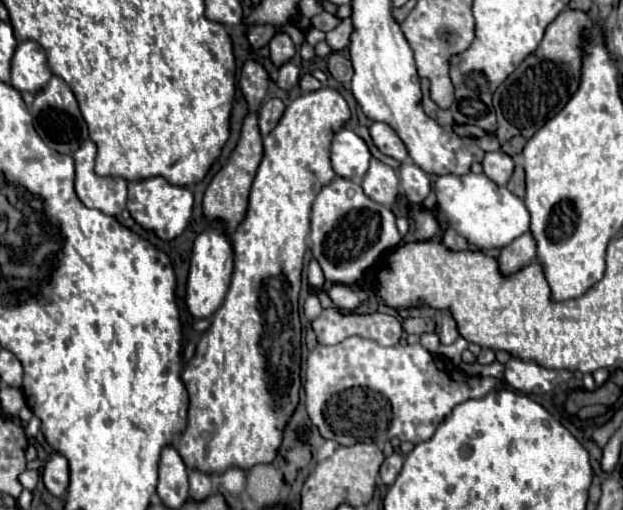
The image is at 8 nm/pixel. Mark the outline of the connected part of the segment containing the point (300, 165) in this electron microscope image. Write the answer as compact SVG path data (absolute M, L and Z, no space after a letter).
M320 88L316 92L304 94L296 100L290 102L290 106L286 106L278 126L264 138L264 158L260 162L258 174L254 178L252 184L252 192L250 192L250 200L248 200L248 210L244 220L238 224L238 228L232 234L232 246L234 246L234 274L232 274L232 284L228 288L228 294L222 302L222 306L216 310L216 314L212 316L212 324L210 328L204 332L204 336L200 338L196 352L192 356L192 360L184 366L182 370L182 382L188 390L190 396L190 406L188 406L188 424L186 430L180 434L178 440L178 452L184 458L188 468L198 468L202 472L224 472L228 466L242 466L244 470L252 468L254 464L262 464L262 462L272 462L276 456L276 450L282 442L282 428L288 422L288 416L292 416L296 404L298 404L298 392L300 392L300 318L298 318L298 292L300 292L300 272L302 272L302 258L306 252L306 238L310 232L310 208L312 202L316 198L316 194L320 192L322 184L316 176L316 158L330 148L330 140L336 134L336 130L340 130L344 126L344 122L350 118L350 108L346 104L346 100L332 88Z

